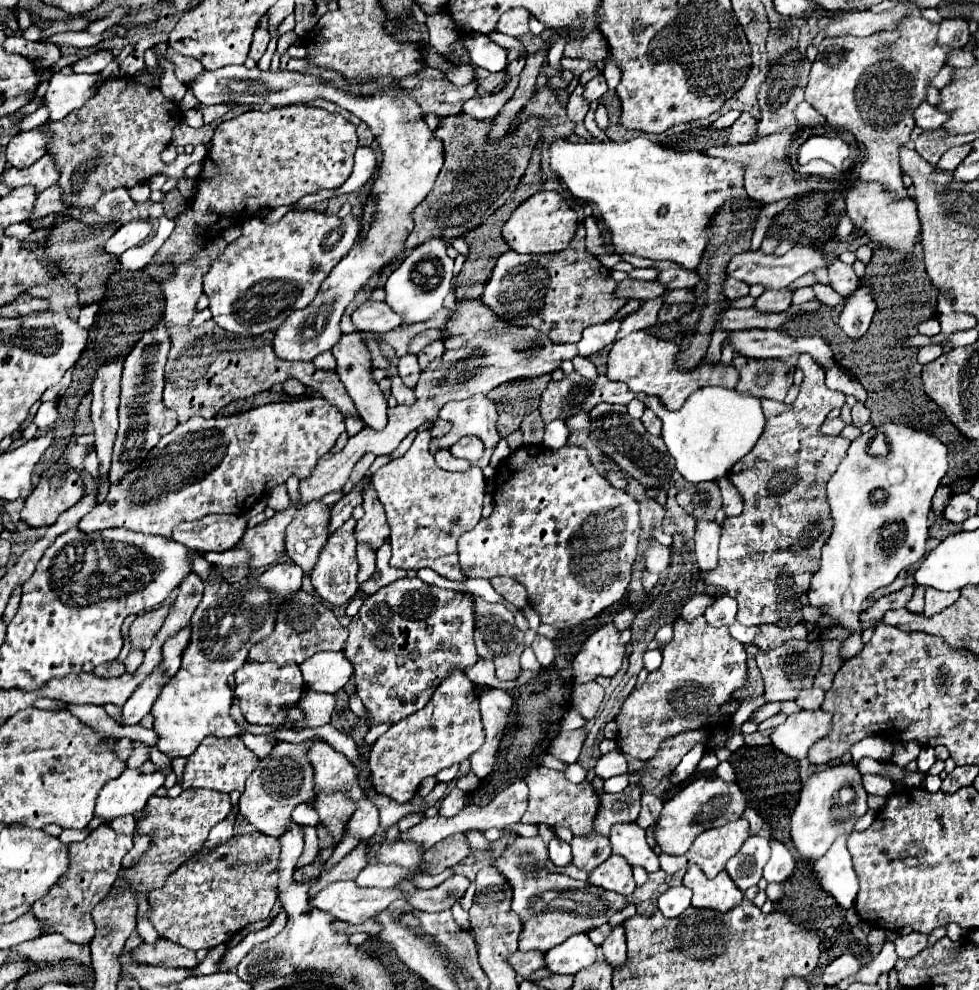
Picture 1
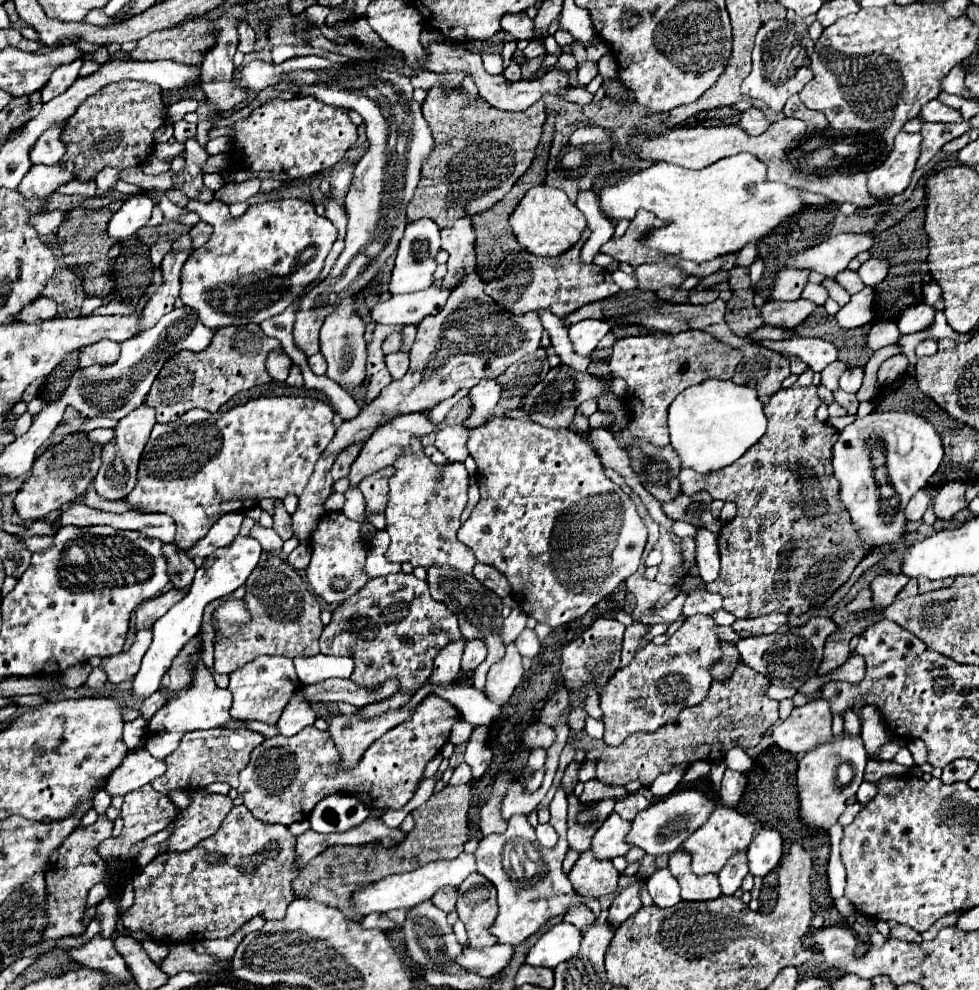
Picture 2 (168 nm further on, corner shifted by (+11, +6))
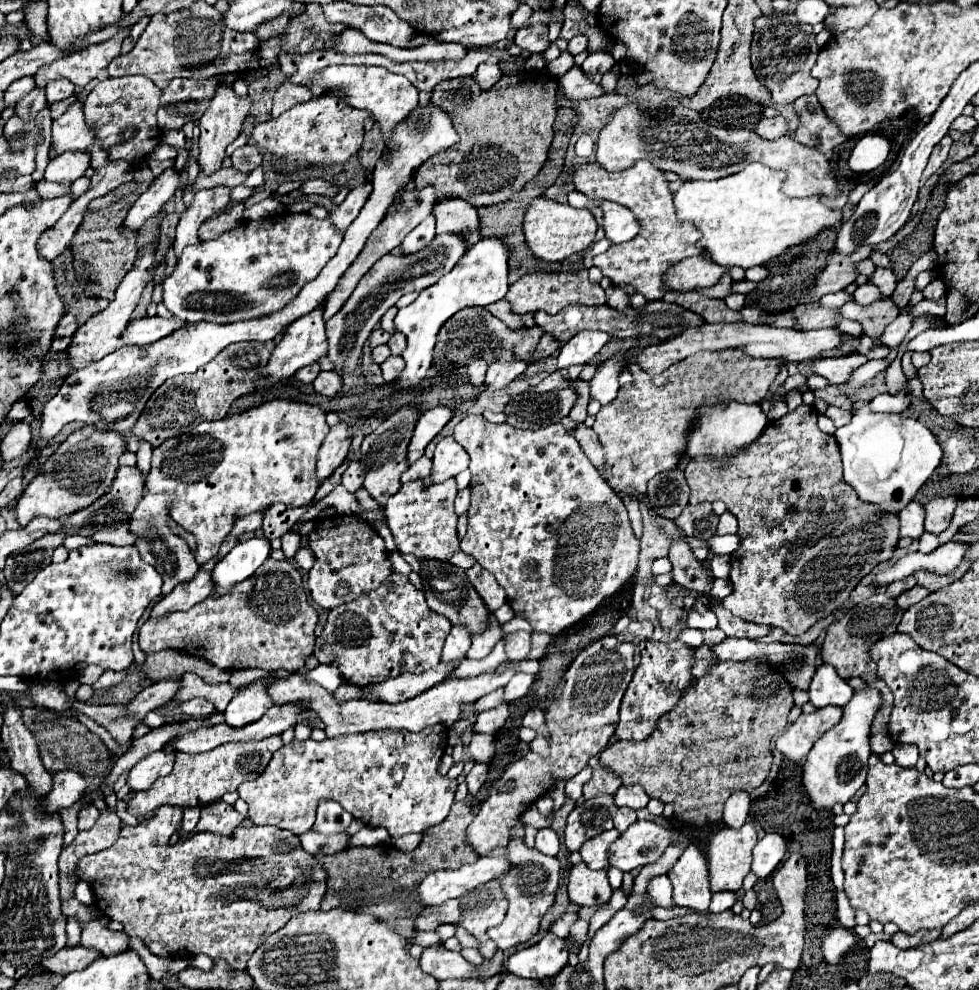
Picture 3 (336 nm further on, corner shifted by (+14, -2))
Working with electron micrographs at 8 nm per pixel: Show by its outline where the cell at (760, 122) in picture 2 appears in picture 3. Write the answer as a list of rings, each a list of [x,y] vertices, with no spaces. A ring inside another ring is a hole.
[[[772,117],[772,119],[762,119],[756,127],[756,133],[764,139],[778,139],[788,133],[788,121],[784,117]]]

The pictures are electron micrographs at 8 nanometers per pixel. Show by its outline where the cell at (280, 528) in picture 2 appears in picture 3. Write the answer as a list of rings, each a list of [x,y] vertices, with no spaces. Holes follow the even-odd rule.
[[[288,531],[284,537],[282,537],[282,551],[284,551],[284,557],[286,559],[292,559],[294,553],[298,551],[300,547],[300,535],[294,533],[294,531]]]

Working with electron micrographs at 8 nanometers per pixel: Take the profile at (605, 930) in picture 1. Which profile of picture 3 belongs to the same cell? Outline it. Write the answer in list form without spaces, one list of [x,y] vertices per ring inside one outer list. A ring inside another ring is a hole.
[[[564,913],[564,915],[560,915],[560,917],[550,925],[550,931],[552,931],[554,935],[558,935],[558,937],[564,937],[564,935],[570,931],[570,925],[572,925],[576,919],[578,919],[578,915],[574,915],[574,913]]]

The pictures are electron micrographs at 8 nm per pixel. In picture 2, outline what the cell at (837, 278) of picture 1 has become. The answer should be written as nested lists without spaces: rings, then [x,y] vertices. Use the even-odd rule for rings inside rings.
[[[843,269],[841,273],[837,273],[835,275],[835,281],[847,291],[847,293],[859,293],[865,285],[863,285],[863,281],[859,279],[859,275],[855,273],[855,271],[851,271],[851,269]]]

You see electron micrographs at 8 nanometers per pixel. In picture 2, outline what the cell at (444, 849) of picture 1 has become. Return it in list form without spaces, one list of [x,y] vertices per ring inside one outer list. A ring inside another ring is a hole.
[[[447,785],[443,791],[429,797],[427,803],[413,811],[415,827],[407,835],[401,845],[393,849],[385,849],[383,845],[333,845],[319,853],[309,865],[305,865],[297,877],[293,879],[293,889],[303,897],[321,901],[325,905],[343,909],[349,913],[349,905],[345,905],[345,893],[349,893],[349,885],[361,885],[365,881],[379,881],[381,877],[413,871],[431,861],[439,859],[455,859],[463,851],[463,843],[467,837],[467,811],[469,811],[469,785]]]

